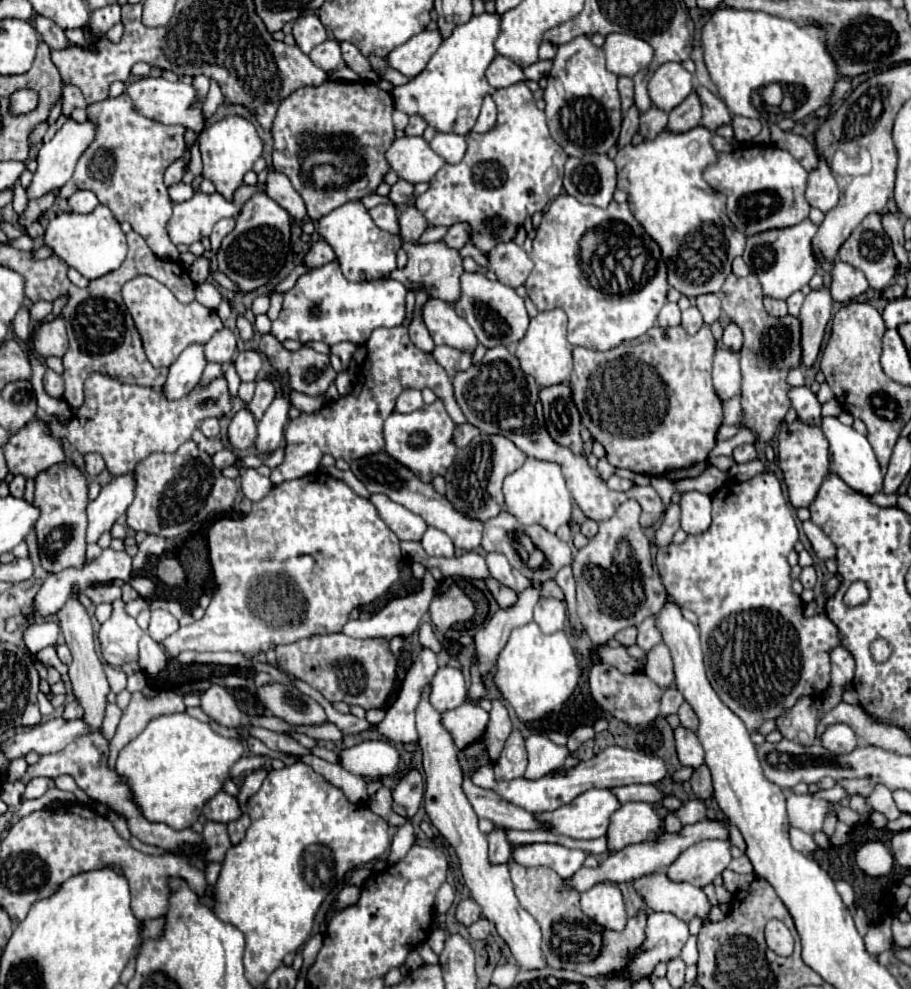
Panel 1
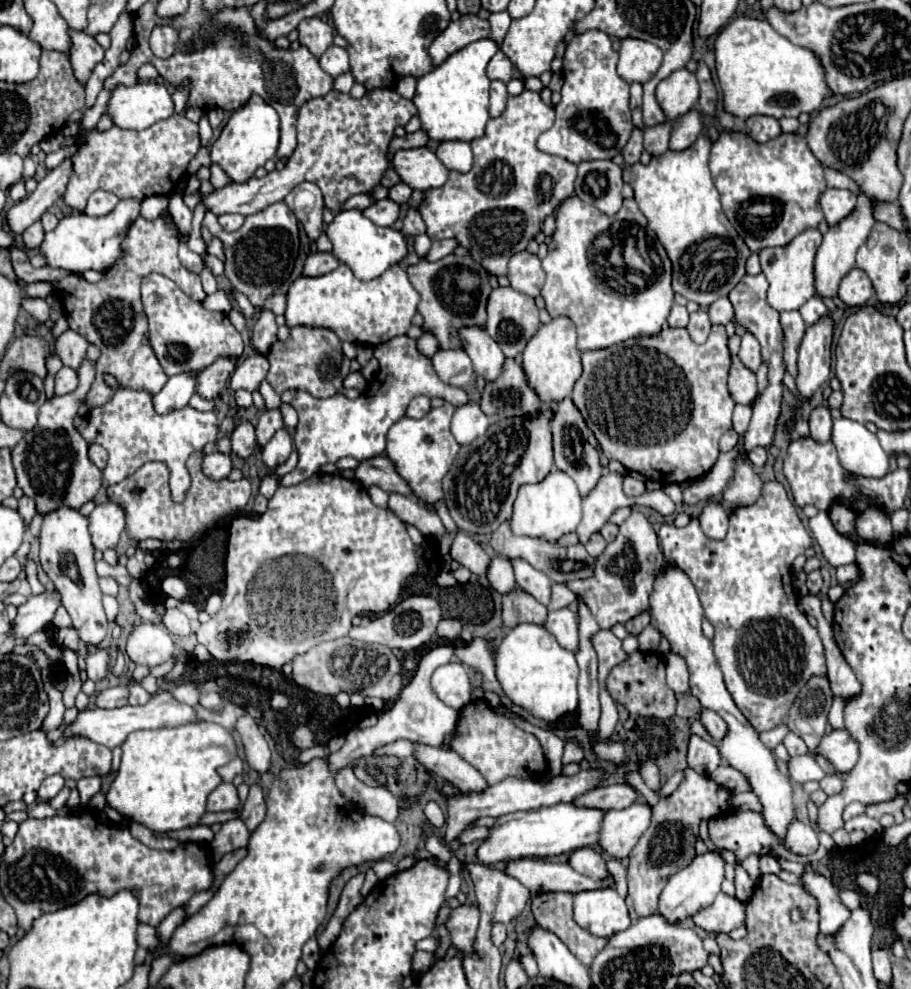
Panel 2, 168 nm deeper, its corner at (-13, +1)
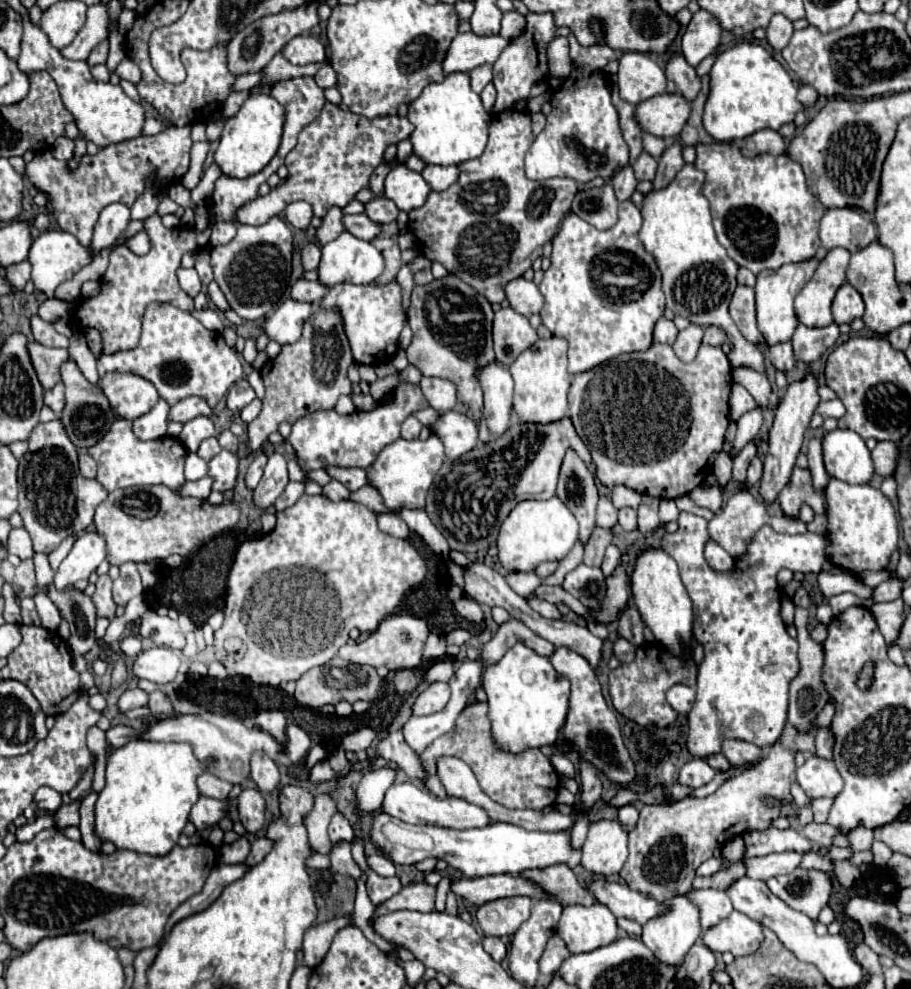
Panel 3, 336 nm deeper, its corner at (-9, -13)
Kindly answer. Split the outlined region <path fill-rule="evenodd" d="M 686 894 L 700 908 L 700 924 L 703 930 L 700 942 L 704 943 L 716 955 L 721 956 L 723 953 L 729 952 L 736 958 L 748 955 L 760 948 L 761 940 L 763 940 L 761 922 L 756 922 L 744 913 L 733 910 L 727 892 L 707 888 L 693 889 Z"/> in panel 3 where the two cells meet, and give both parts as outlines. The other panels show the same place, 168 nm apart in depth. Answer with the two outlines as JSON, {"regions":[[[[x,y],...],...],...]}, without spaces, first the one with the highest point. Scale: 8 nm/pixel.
{"regions":[[[[712,888],[693,889],[686,894],[700,908],[702,930],[713,927],[733,911],[732,902],[725,891]]],[[[733,910],[716,925],[703,930],[700,942],[718,956],[729,952],[736,958],[758,950],[761,940],[761,922]]]]}

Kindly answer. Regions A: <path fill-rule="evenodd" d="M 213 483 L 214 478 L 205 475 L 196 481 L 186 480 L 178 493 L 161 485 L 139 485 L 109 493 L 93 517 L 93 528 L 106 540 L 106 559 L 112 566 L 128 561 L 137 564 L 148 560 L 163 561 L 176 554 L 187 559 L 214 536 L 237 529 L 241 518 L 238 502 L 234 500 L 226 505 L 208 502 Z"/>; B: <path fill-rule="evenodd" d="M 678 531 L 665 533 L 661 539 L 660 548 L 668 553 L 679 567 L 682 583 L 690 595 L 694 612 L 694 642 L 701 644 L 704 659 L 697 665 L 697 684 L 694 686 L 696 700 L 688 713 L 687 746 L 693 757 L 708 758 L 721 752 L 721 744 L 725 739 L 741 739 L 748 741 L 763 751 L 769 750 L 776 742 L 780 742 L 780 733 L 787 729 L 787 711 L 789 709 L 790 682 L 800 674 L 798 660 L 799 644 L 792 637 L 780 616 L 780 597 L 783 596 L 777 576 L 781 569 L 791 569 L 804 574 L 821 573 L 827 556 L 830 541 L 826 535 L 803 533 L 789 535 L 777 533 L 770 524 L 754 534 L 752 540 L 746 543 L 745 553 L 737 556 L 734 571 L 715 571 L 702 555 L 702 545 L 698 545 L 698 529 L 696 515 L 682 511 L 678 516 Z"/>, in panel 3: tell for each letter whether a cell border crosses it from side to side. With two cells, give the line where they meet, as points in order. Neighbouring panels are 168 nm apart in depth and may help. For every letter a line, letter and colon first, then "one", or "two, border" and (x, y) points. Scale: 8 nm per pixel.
A: two, border (177, 493), (182, 496), (196, 496), (206, 499)
B: one

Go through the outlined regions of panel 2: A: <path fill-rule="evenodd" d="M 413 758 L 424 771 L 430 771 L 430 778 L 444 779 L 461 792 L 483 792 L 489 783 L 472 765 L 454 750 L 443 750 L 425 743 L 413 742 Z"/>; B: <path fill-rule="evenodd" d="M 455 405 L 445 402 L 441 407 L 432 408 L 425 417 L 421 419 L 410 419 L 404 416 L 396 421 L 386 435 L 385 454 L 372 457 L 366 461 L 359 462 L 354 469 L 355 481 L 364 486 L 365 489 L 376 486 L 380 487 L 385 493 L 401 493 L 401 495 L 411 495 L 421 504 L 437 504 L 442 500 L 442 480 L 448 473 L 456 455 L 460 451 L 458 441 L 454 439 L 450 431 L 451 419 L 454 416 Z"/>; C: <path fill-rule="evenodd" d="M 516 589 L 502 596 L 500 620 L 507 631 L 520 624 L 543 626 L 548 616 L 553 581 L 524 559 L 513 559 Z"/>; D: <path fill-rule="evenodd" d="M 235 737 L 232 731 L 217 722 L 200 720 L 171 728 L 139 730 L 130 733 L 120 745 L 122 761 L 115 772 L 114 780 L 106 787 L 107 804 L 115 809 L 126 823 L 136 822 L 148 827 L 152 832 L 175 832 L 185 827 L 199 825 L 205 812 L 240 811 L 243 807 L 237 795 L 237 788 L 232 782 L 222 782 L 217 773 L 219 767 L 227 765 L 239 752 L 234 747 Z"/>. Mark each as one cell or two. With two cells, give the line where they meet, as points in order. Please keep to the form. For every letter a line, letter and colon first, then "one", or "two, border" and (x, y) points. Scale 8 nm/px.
A: one
B: two, border (385, 453), (385, 456), (394, 465), (396, 472), (406, 482), (411, 494)
C: two, border (516, 588), (528, 592), (546, 606)
D: two, border (223, 782), (220, 782), (207, 795), (204, 805), (205, 811)

